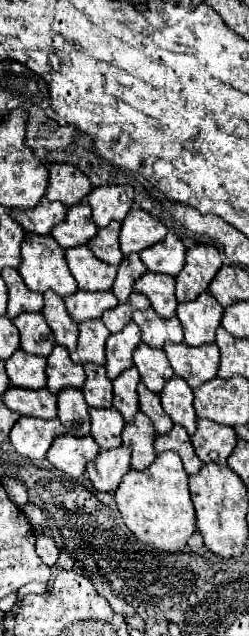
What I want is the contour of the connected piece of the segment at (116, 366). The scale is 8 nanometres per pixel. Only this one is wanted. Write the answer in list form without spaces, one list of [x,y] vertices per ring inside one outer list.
[[[130,322],[118,334],[110,334],[106,342],[106,372],[110,380],[114,380],[120,372],[134,366],[132,354],[138,344],[140,344],[140,328],[134,322]]]

